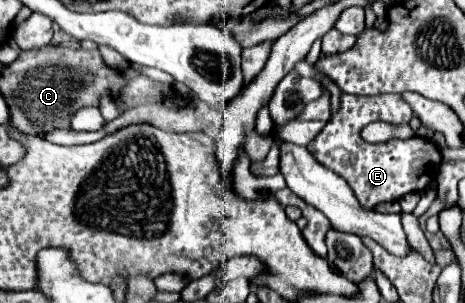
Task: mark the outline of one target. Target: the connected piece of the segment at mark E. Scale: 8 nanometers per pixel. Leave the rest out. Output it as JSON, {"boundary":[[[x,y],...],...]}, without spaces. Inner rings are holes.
{"boundary":[[[380,94],[380,96],[344,96],[340,110],[328,120],[324,130],[312,140],[308,150],[312,156],[338,176],[342,176],[362,208],[370,210],[378,202],[394,202],[400,200],[408,192],[422,192],[434,178],[434,172],[438,172],[440,164],[440,152],[438,148],[420,136],[412,136],[408,140],[392,138],[388,142],[368,144],[362,140],[360,132],[364,126],[372,122],[388,122],[394,126],[408,124],[412,118],[412,112],[404,100],[400,100],[398,94]],[[436,152],[436,164],[432,162]]]}

